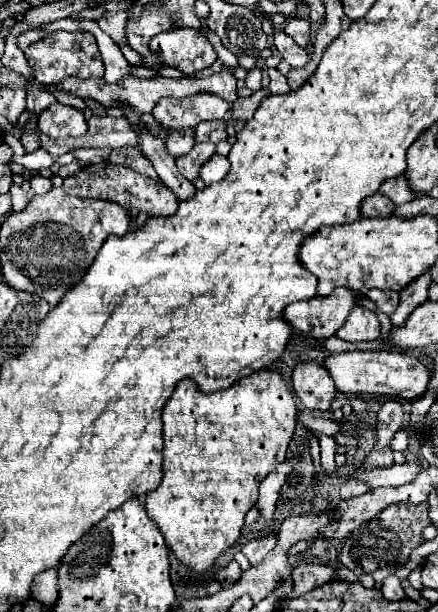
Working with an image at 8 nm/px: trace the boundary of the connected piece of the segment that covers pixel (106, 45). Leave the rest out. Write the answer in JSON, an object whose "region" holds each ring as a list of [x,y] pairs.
{"region":[[[64,18],[64,20],[56,20],[48,26],[42,26],[42,30],[46,32],[46,36],[54,30],[68,30],[68,32],[76,32],[76,30],[88,30],[96,42],[98,42],[98,48],[100,48],[100,54],[102,54],[102,60],[104,60],[104,66],[106,66],[106,72],[104,72],[104,78],[106,82],[118,82],[122,80],[124,76],[136,76],[136,78],[152,78],[154,72],[148,70],[148,68],[132,68],[124,54],[120,52],[120,48],[98,28],[96,22],[92,20],[82,20],[82,22],[74,22],[70,18]]]}

